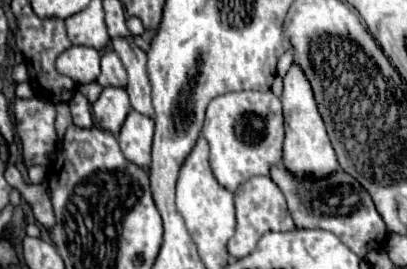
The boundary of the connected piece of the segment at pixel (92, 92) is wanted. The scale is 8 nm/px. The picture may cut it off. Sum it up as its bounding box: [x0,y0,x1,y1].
[78,81,102,103]

